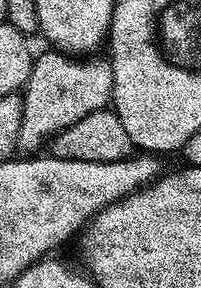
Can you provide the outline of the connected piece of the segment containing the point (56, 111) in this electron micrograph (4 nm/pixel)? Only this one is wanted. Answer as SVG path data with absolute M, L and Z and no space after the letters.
M49 49L46 55L38 54L33 60L33 68L31 69L31 77L25 82L23 88L23 125L19 125L19 141L18 148L25 153L37 153L41 146L46 146L47 140L59 134L63 129L67 129L71 125L75 125L75 121L79 121L83 117L87 117L96 111L106 110L110 106L111 96L113 94L113 71L109 68L108 62L101 61L101 63L81 63L85 61L78 61L76 58L70 57L68 54L62 53L56 49Z

